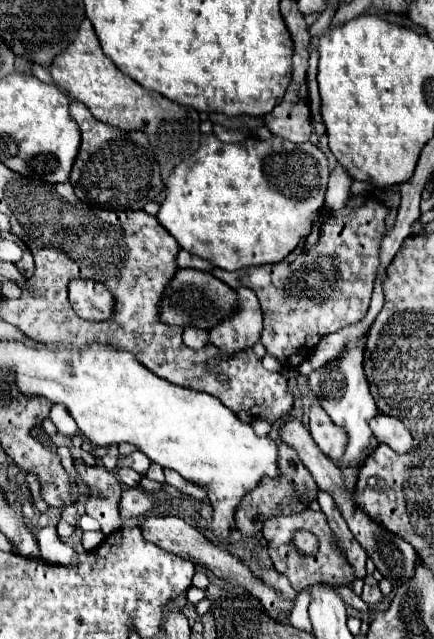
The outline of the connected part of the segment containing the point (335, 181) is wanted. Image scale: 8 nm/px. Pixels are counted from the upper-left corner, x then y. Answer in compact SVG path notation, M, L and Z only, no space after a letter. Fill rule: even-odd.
M337 164L329 176L329 186L327 186L327 194L325 194L327 210L339 210L345 204L345 200L349 198L351 182L353 182L353 178L349 176L349 172L341 164Z

